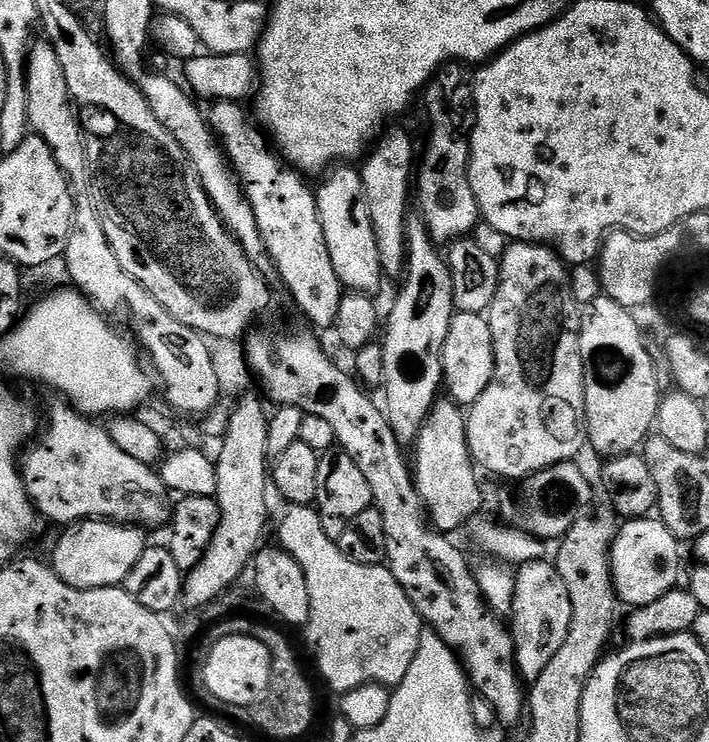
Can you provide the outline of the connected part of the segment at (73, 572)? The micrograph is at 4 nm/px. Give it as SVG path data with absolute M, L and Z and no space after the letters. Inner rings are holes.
M81 520L63 529L60 541L52 552L50 566L71 588L94 590L95 588L115 588L138 566L146 547L145 529L134 524L118 524L114 520Z

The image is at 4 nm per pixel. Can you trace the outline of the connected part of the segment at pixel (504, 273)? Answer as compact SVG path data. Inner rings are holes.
M512 242L499 261L498 294L494 294L494 302L486 313L492 335L494 374L490 386L482 390L482 398L467 409L468 452L483 471L485 468L496 476L520 482L555 464L575 461L580 447L585 447L586 394L580 353L582 308L570 290L569 265L551 247Z

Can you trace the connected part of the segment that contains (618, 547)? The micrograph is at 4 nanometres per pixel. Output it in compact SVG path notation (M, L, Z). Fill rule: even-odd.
M659 518L624 520L620 533L612 543L612 581L616 587L616 598L621 605L629 604L635 610L650 602L658 602L662 594L673 591L681 583L681 541Z

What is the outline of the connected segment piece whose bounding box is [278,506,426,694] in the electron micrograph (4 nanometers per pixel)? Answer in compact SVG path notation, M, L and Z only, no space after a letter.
M292 506L280 520L279 547L291 554L302 566L302 574L306 574L306 586L310 586L310 618L306 625L308 640L312 643L312 656L316 659L316 668L320 676L337 694L345 694L367 684L395 686L406 678L406 670L410 670L410 662L414 662L414 654L418 654L418 646L426 625L421 620L418 610L406 598L406 590L398 586L398 578L386 566L362 566L358 562L350 562L346 554L342 554L339 543L331 540L322 530L320 513L312 506Z

